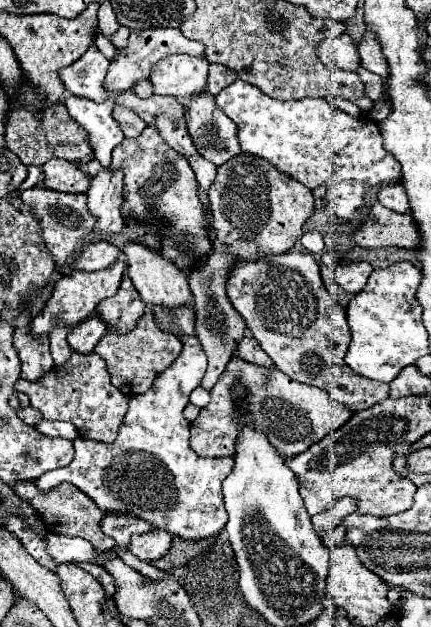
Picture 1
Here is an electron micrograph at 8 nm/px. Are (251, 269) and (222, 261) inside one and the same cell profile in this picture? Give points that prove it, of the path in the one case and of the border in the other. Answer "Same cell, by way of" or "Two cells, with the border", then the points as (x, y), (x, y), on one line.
Two cells, with the border (232, 305), (226, 294), (226, 282), (228, 281), (229, 271), (232, 270), (237, 259), (251, 260), (258, 258), (259, 255), (282, 255), (287, 252)

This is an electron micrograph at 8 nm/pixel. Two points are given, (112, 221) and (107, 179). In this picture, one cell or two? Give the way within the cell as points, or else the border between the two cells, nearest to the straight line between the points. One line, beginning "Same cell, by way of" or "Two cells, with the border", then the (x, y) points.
Same cell, by way of (96, 204)

